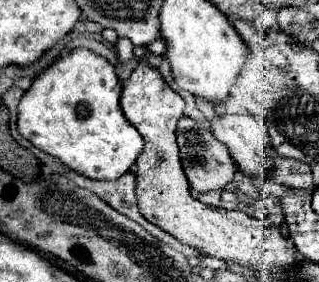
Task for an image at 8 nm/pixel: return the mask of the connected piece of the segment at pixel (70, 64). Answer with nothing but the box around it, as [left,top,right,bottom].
[18,48,144,180]

